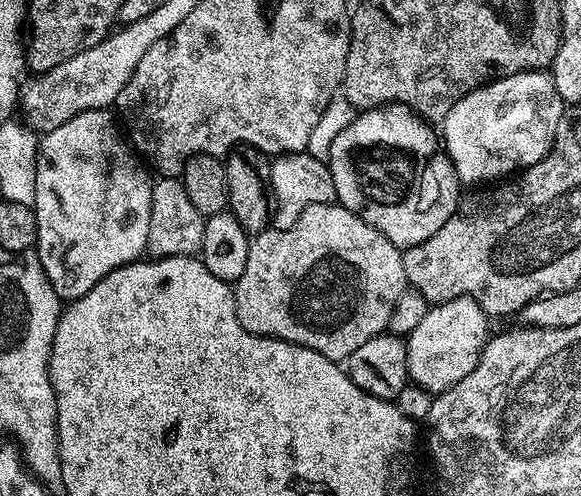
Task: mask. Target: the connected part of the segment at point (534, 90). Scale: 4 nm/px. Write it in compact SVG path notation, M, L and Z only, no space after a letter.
M525 70L473 89L448 112L441 123L443 149L462 183L491 183L533 166L552 149L555 131L565 112L565 102L555 89L552 76L542 70Z

